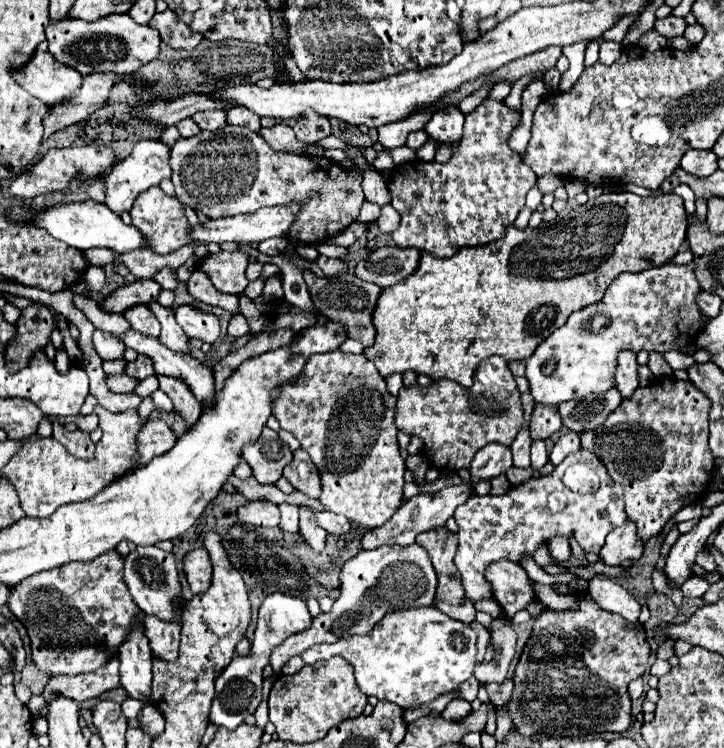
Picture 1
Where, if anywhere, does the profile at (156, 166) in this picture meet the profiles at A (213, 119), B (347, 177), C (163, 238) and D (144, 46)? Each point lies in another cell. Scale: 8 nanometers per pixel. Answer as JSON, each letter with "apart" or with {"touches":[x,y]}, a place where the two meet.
{"A":"apart","B":{"touches":[169,163]},"C":{"touches":[140,193]},"D":"apart"}

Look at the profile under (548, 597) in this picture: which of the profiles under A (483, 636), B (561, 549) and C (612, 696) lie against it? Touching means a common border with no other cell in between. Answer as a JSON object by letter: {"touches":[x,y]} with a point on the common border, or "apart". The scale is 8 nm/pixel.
{"A":"apart","B":"apart","C":{"touches":[566,610]}}

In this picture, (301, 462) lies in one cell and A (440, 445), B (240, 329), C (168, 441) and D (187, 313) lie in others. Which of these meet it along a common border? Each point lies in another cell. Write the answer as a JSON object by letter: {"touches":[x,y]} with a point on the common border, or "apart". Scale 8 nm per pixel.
{"A":"apart","B":"apart","C":"apart","D":"apart"}

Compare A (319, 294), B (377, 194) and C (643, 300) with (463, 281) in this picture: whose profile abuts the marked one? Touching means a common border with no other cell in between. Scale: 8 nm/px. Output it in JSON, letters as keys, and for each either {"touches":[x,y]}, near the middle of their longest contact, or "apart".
{"A":{"touches":[373,320]},"B":"apart","C":{"touches":[593,304]}}

